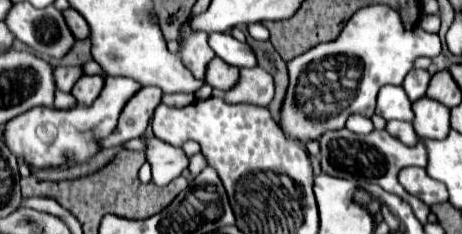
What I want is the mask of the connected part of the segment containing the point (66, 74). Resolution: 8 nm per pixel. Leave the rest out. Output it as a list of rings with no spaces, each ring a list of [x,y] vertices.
[[[74,65],[74,67],[56,67],[54,69],[54,79],[56,79],[56,87],[60,91],[70,91],[72,85],[82,77],[84,69],[82,65]]]

